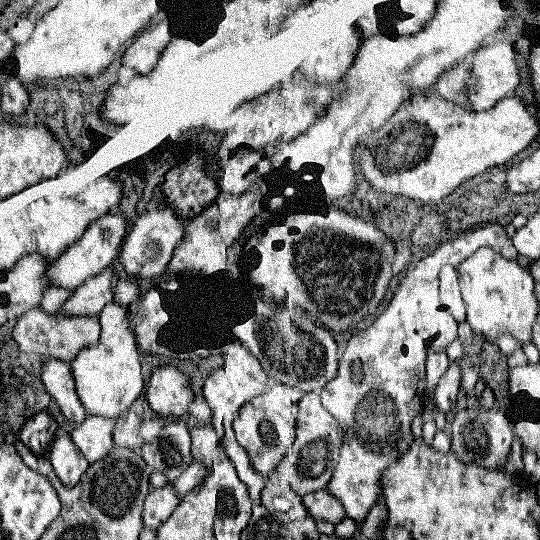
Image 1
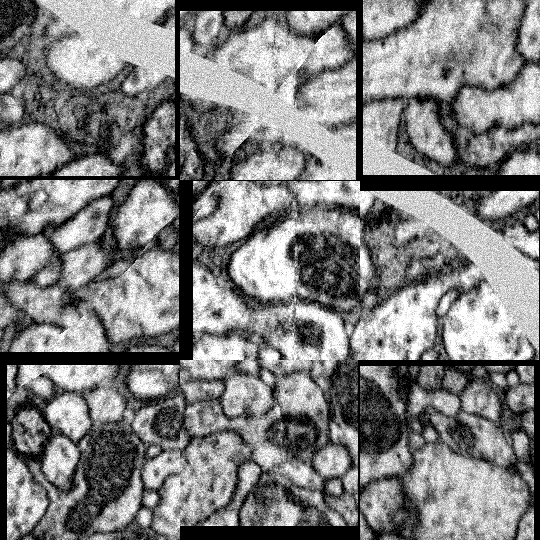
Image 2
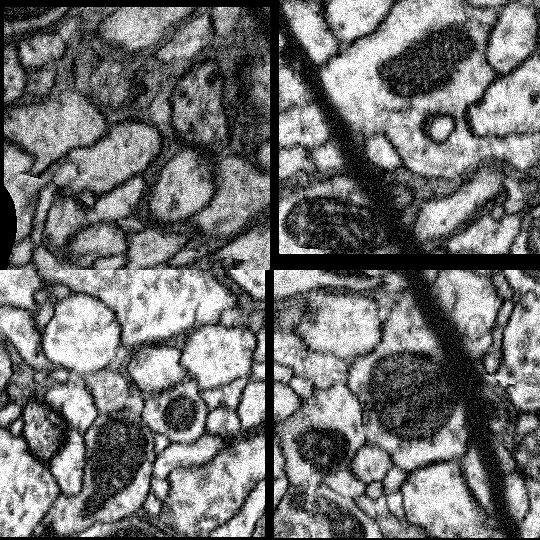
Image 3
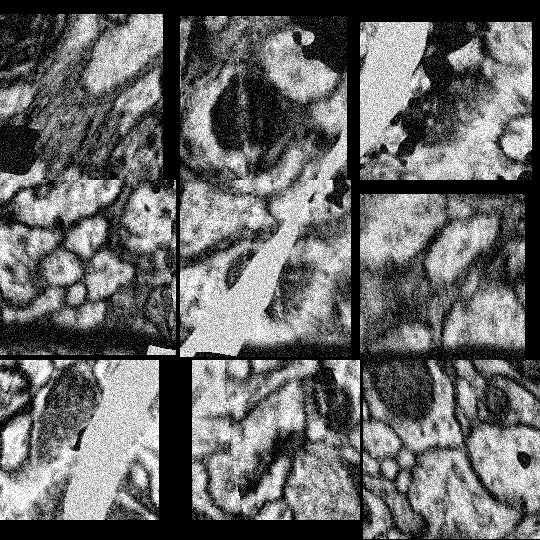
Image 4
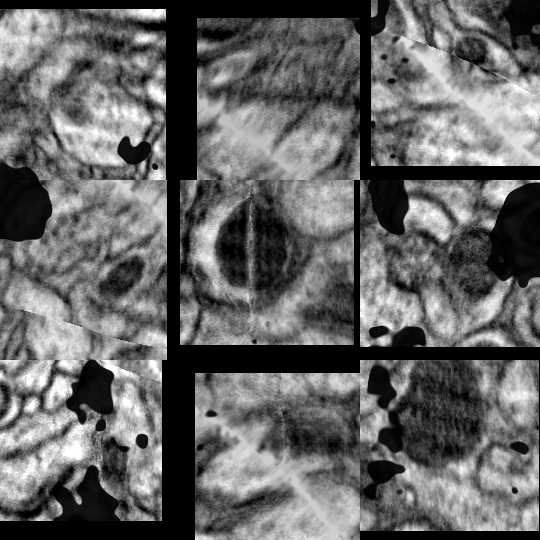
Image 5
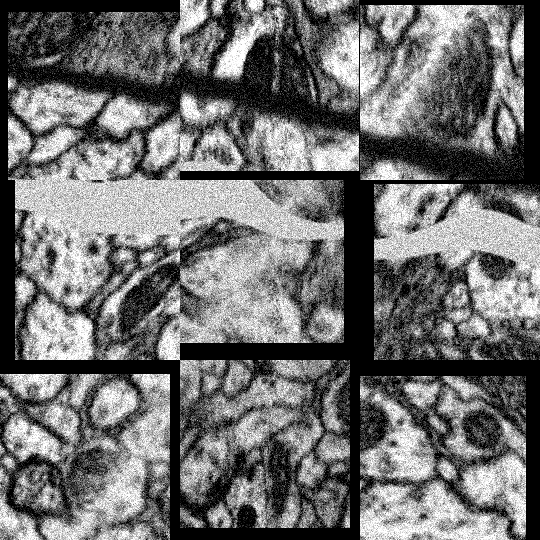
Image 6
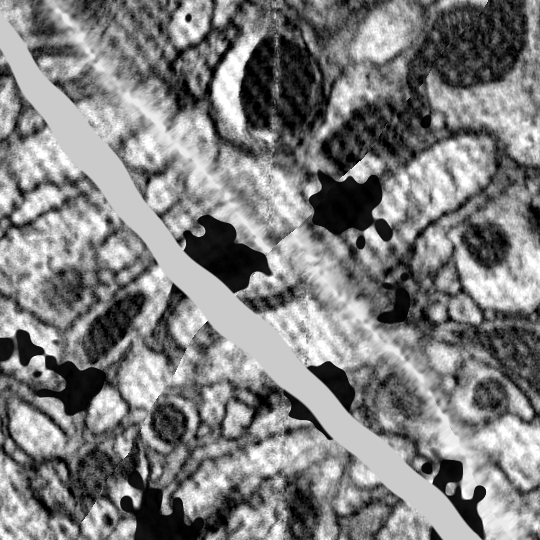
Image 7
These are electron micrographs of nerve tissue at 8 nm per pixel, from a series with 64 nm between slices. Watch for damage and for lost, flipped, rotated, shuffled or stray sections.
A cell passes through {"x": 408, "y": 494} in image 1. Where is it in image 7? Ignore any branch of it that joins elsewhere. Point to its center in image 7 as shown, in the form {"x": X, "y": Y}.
{"x": 526, "y": 451}

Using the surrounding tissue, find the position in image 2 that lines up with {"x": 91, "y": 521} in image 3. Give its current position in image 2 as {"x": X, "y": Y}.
{"x": 87, "y": 528}

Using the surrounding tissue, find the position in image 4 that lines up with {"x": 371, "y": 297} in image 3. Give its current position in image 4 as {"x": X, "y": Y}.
{"x": 339, "y": 331}

